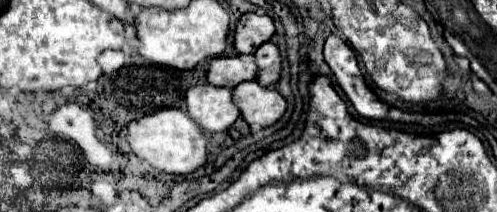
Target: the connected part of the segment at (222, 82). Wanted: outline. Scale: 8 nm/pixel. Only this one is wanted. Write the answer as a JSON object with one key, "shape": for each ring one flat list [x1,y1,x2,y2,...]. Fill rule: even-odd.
{"shape":[[211,58,207,60,207,80,219,88,235,88,239,82,255,80,255,64,241,58]]}

